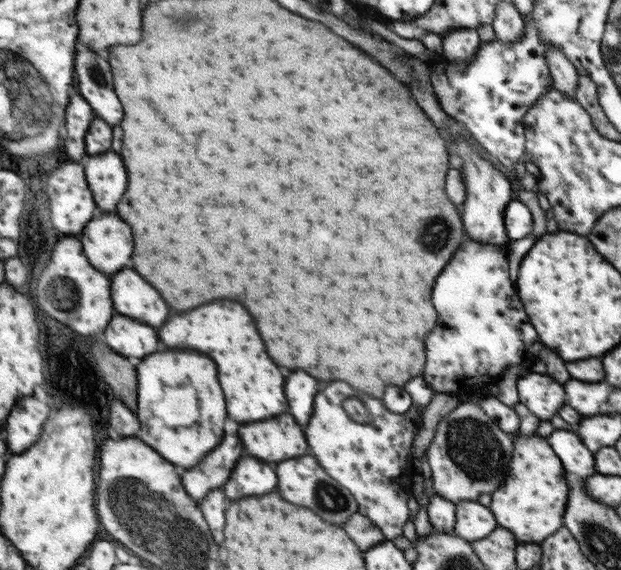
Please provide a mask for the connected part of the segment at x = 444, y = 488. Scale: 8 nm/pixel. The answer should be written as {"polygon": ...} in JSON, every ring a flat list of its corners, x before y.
{"polygon":[[461,402,455,410,439,421,427,455,433,474,435,494,455,504,464,500,477,500,481,494,489,494,501,486,501,474,483,472,481,456,501,456,501,462,513,454,513,442,484,409,473,402]]}

